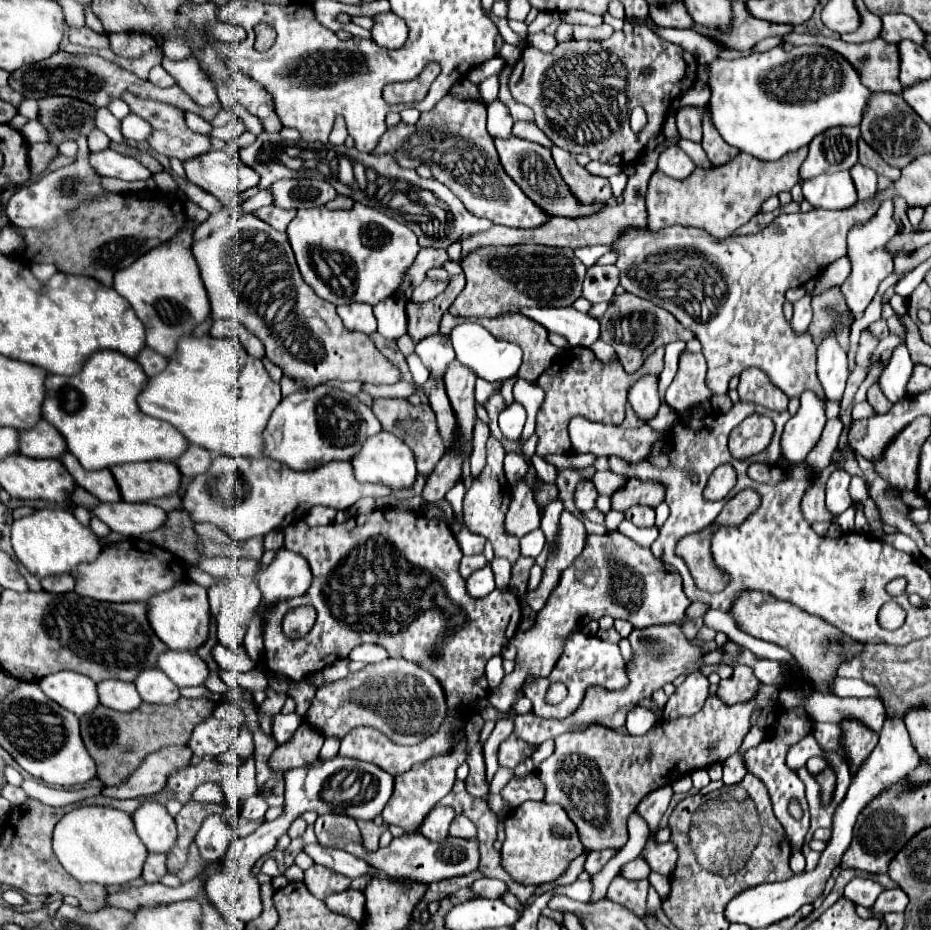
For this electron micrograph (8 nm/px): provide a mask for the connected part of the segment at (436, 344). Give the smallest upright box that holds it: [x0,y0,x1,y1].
[416,335,456,379]

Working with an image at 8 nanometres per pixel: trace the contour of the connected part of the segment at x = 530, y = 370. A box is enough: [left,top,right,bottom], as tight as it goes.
[476,313,560,381]

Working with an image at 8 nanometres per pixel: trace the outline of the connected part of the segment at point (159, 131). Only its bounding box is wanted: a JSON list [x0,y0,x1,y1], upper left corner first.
[122,93,212,161]

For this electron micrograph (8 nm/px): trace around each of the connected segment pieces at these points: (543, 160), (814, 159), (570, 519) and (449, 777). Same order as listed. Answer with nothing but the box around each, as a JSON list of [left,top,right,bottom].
[[494,135,604,217],[800,127,860,181],[526,511,588,611],[382,747,466,835]]

